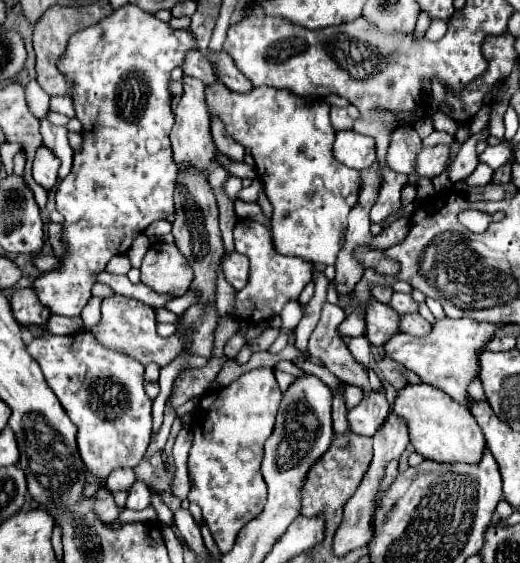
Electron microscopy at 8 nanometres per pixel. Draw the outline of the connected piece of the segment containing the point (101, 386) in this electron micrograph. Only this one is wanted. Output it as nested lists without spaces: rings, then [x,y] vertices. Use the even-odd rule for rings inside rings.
[[[75,332],[67,336],[37,336],[27,344],[27,352],[41,366],[45,382],[59,398],[71,422],[77,426],[77,448],[85,468],[105,480],[117,468],[135,468],[151,438],[151,400],[145,394],[145,366],[125,352],[111,350],[95,340],[91,332]]]

